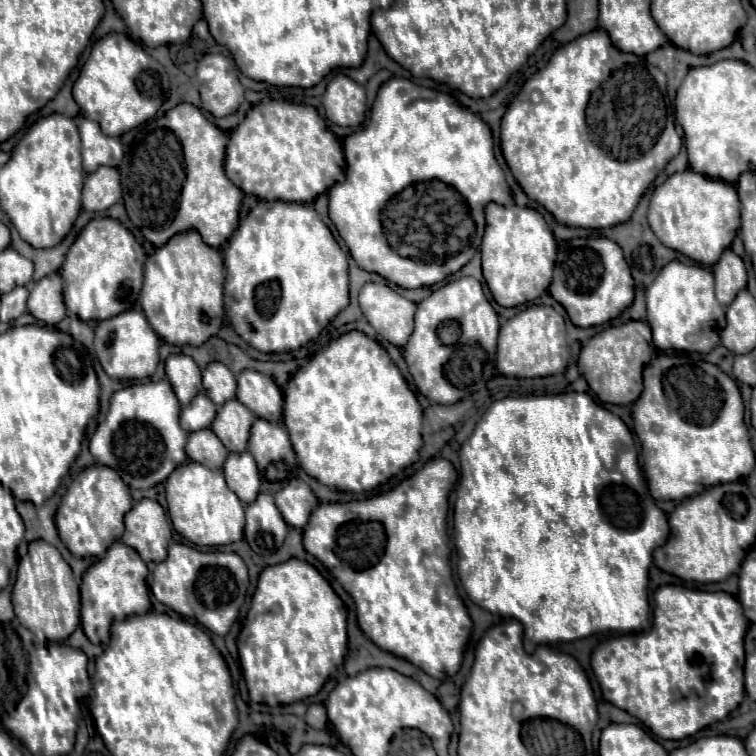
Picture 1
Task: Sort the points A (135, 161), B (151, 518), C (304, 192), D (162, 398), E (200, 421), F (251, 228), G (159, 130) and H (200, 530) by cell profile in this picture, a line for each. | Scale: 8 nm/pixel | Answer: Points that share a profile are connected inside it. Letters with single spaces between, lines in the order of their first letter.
A G
B
C
D
E
F
H

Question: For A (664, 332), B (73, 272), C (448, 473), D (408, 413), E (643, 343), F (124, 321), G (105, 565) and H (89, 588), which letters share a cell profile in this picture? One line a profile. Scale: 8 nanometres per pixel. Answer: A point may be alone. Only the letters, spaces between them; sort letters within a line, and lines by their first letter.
A
B
C
D
E
F
G H

